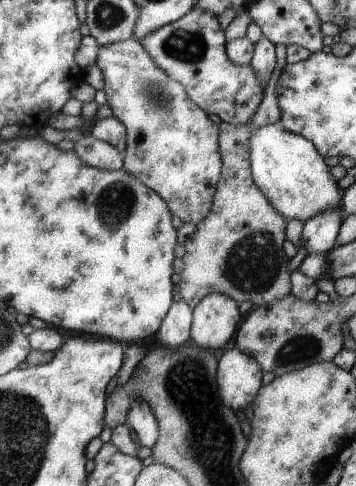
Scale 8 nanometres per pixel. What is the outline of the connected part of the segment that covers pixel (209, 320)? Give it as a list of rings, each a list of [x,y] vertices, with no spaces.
[[[209,293],[200,297],[199,302],[192,308],[190,326],[190,340],[205,350],[221,348],[233,336],[238,324],[242,321],[243,314],[237,309],[238,302],[223,293]]]

